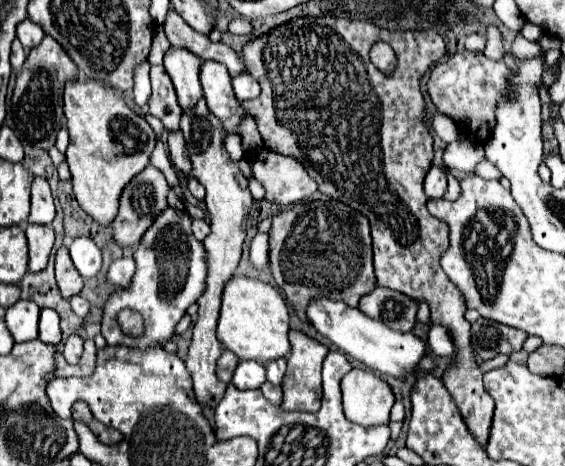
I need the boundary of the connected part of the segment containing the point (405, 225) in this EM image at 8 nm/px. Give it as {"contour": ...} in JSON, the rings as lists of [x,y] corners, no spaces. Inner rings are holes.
{"contour":[[[298,16],[298,18],[292,18],[290,22],[286,24],[280,24],[276,28],[272,28],[268,34],[262,34],[254,40],[248,40],[242,48],[242,58],[244,58],[244,64],[246,64],[246,72],[252,74],[260,86],[262,86],[262,94],[260,98],[256,100],[248,100],[242,104],[242,108],[254,116],[256,124],[258,124],[258,132],[262,134],[262,138],[266,140],[266,148],[268,150],[274,150],[274,152],[280,152],[280,154],[288,154],[288,156],[294,156],[296,160],[302,162],[302,166],[306,168],[306,172],[316,180],[318,184],[318,190],[346,206],[350,206],[352,210],[356,212],[362,212],[368,220],[370,220],[370,228],[372,228],[372,244],[374,244],[374,268],[376,268],[376,278],[378,278],[378,286],[388,286],[396,292],[402,292],[414,300],[424,300],[428,302],[430,306],[430,320],[432,324],[440,324],[440,326],[446,326],[450,332],[452,332],[452,338],[454,338],[454,344],[456,344],[456,358],[452,362],[452,366],[444,372],[444,384],[446,388],[450,390],[460,414],[462,414],[462,420],[464,424],[468,426],[470,434],[476,436],[474,440],[486,448],[488,444],[488,438],[490,438],[490,428],[492,428],[492,416],[494,416],[494,400],[490,398],[488,392],[484,392],[484,386],[482,386],[482,372],[474,360],[474,352],[472,352],[472,346],[470,346],[470,324],[464,320],[464,298],[460,296],[460,292],[456,292],[456,286],[448,280],[448,276],[444,274],[442,266],[440,266],[440,258],[442,254],[446,252],[448,248],[448,226],[430,216],[430,212],[426,210],[426,194],[424,194],[424,188],[422,188],[422,182],[424,182],[424,176],[432,164],[432,156],[434,156],[434,150],[432,150],[432,136],[430,136],[430,128],[426,124],[426,118],[424,118],[424,98],[422,98],[422,92],[420,92],[420,78],[424,76],[424,72],[430,68],[432,62],[436,60],[442,60],[446,56],[446,44],[444,40],[440,38],[438,32],[434,30],[418,30],[418,32],[388,32],[388,30],[380,30],[376,26],[372,26],[370,22],[362,22],[362,20],[348,20],[348,18],[338,18],[338,16]],[[378,40],[384,40],[388,42],[394,52],[396,52],[396,58],[398,58],[398,66],[394,70],[392,76],[384,76],[380,70],[376,70],[372,64],[370,64],[370,58],[368,58],[368,50],[374,42]]]}

